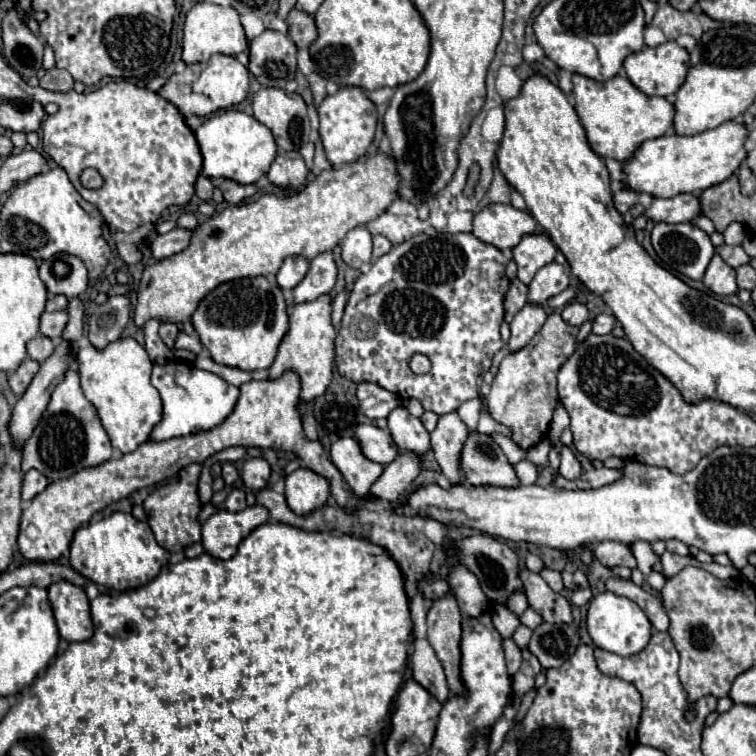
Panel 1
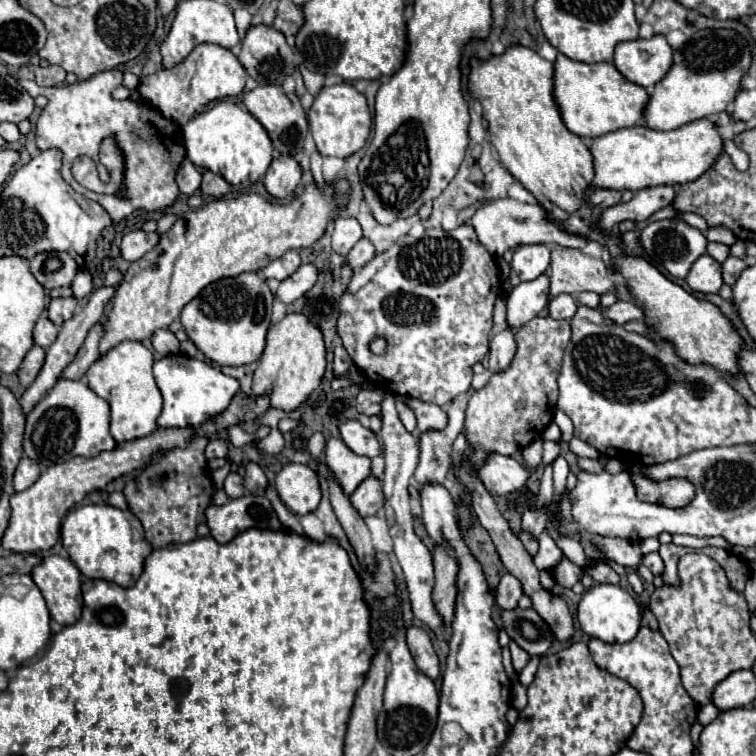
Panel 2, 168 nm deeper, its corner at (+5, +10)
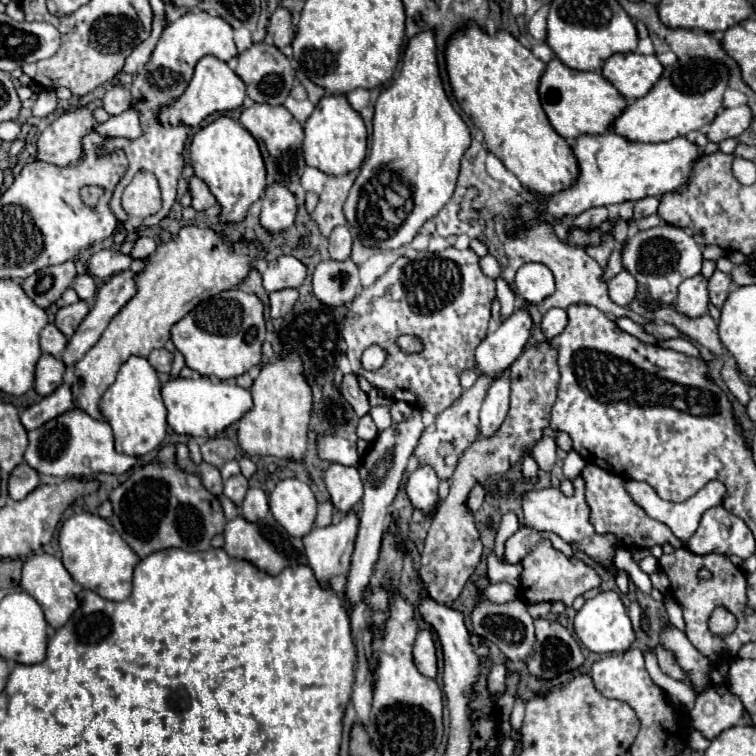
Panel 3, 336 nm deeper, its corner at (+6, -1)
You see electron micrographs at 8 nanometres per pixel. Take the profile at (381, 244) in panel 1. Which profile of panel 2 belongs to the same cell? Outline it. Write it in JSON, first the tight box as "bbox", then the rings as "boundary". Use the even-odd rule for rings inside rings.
{"bbox":[347,239,373,269],"boundary":[[[361,239],[361,241],[357,241],[355,243],[355,247],[347,253],[347,265],[349,265],[349,269],[361,269],[363,265],[367,265],[371,259],[373,259],[373,243],[371,241],[367,241],[367,239]]]}

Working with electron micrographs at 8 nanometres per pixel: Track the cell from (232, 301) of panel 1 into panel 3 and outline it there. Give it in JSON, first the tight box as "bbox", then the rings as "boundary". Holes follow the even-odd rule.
{"bbox":[172,288,266,380],"boundary":[[[240,288],[220,292],[200,302],[172,326],[172,342],[184,354],[186,366],[198,370],[202,376],[216,376],[220,380],[236,378],[262,362],[264,334],[266,322],[262,300]]]}

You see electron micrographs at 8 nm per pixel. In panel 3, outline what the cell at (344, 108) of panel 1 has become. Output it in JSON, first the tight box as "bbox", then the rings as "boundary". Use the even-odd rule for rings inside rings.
{"bbox":[304,94,368,176],"boundary":[[[332,94],[324,96],[312,116],[304,124],[304,160],[308,166],[314,166],[326,174],[340,176],[348,174],[356,168],[360,168],[366,148],[368,148],[368,138],[366,138],[366,126],[362,116],[348,104],[346,96],[342,94]]]}

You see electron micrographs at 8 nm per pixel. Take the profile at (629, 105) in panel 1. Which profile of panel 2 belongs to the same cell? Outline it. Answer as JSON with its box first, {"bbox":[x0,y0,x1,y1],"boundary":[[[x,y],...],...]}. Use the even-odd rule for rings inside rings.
{"bbox":[553,53,647,137],"boundary":[[[563,53],[557,55],[553,73],[553,99],[561,111],[561,119],[569,131],[579,137],[599,137],[623,127],[633,127],[641,123],[643,107],[647,105],[647,91],[631,81],[625,81],[621,73],[617,73],[615,65],[605,63],[581,63],[565,57]]]}

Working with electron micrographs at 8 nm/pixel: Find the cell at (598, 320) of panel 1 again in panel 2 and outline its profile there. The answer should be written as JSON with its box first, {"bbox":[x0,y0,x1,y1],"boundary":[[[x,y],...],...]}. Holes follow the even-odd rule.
{"bbox":[603,301,645,325],"boundary":[[[617,301],[609,309],[605,309],[603,313],[605,313],[605,317],[617,321],[619,325],[629,323],[629,321],[637,321],[637,319],[645,317],[645,311],[641,307],[637,307],[635,303],[629,303],[629,301]]]}

